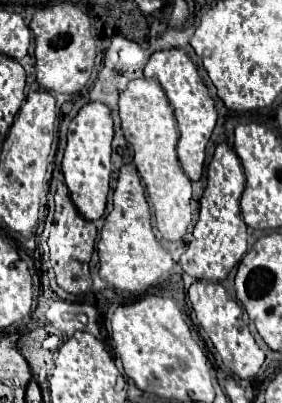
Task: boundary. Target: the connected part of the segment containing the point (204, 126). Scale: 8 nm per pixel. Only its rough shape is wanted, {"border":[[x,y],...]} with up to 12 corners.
{"border":[[183,49],[149,57],[173,105],[181,167],[203,175],[205,147],[217,123],[213,99]]}

